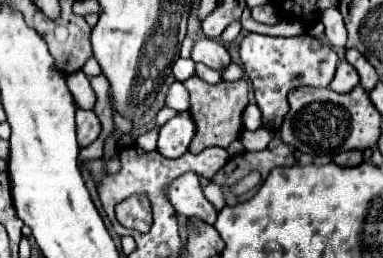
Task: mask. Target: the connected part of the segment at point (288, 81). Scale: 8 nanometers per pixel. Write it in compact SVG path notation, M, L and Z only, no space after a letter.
M248 34L240 44L240 58L246 76L282 76L278 82L278 90L290 90L296 86L318 86L324 88L332 82L338 56L332 54L318 54L318 38L310 34L302 34L296 38L274 38L264 34Z

